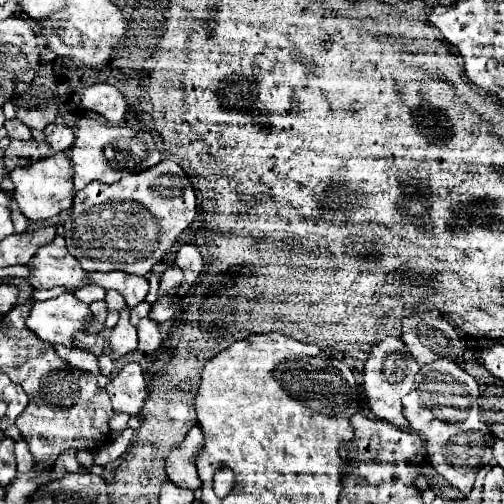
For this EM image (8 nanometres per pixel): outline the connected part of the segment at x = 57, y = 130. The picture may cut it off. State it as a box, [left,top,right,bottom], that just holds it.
[44,123,74,157]

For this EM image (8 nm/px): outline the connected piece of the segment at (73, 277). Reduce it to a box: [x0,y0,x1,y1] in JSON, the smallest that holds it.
[28,235,86,289]

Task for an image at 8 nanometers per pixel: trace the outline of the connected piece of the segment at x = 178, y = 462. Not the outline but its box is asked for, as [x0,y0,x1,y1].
[168,425,204,489]

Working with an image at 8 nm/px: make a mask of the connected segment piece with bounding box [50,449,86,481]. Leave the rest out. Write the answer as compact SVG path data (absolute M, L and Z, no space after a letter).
M68 449L64 451L56 463L54 463L54 469L50 473L50 479L62 479L66 473L86 473L86 467L76 459L76 451L74 449Z

